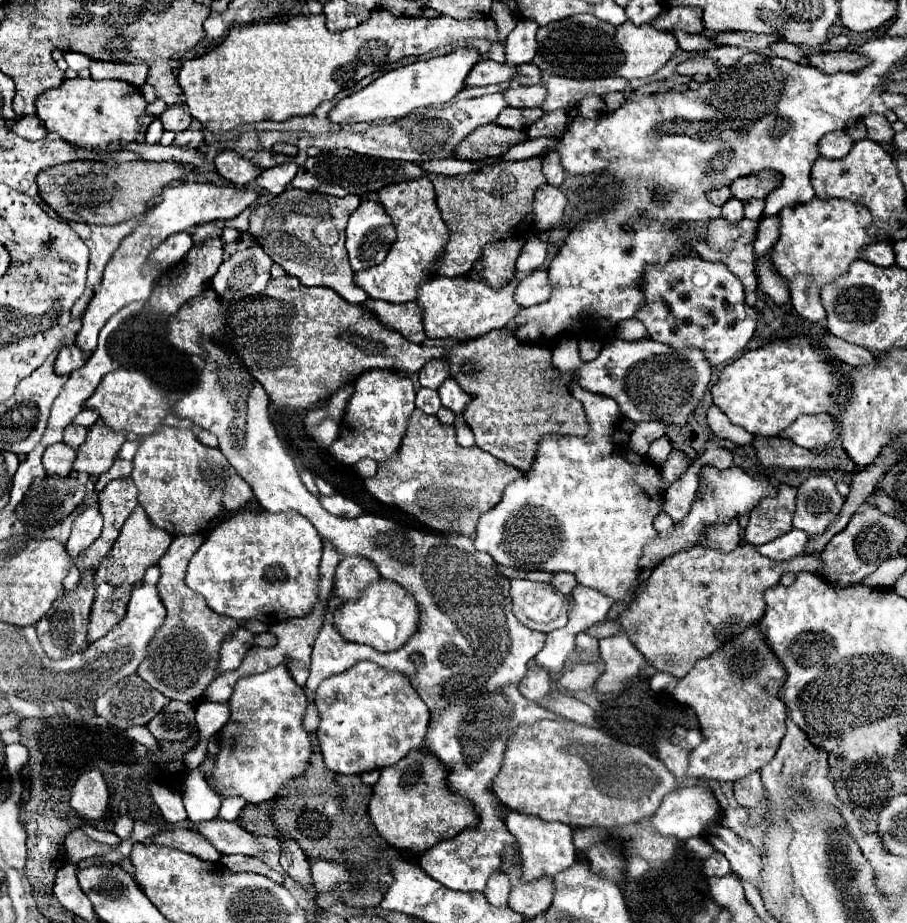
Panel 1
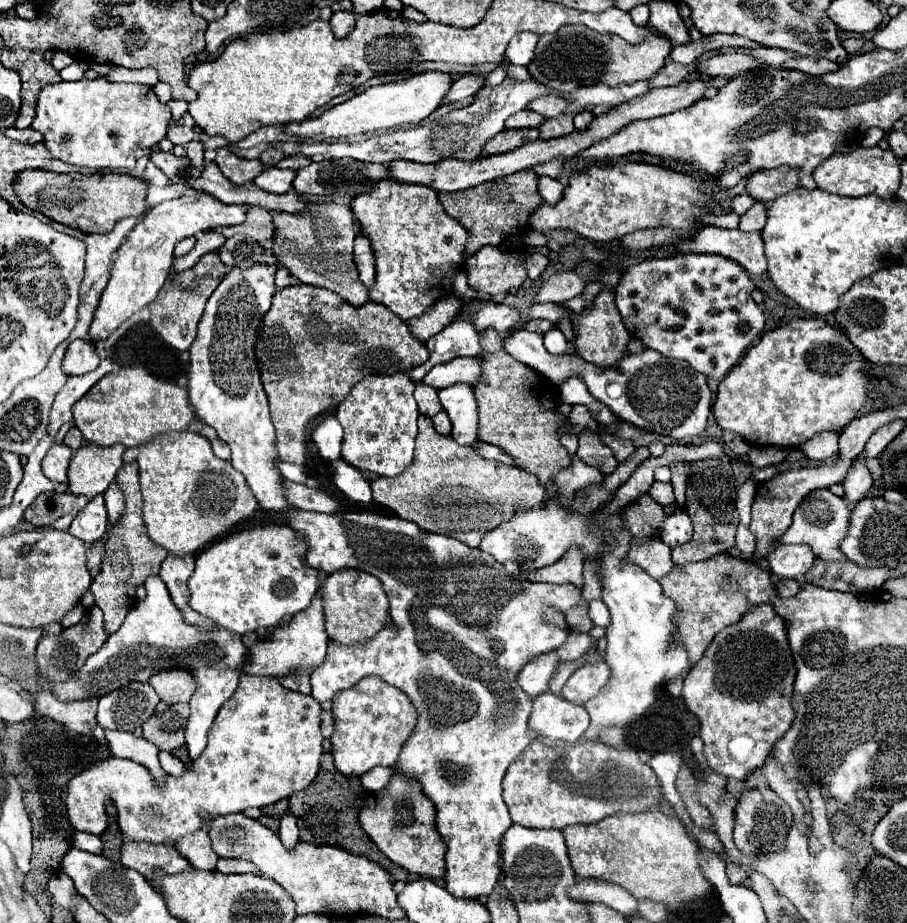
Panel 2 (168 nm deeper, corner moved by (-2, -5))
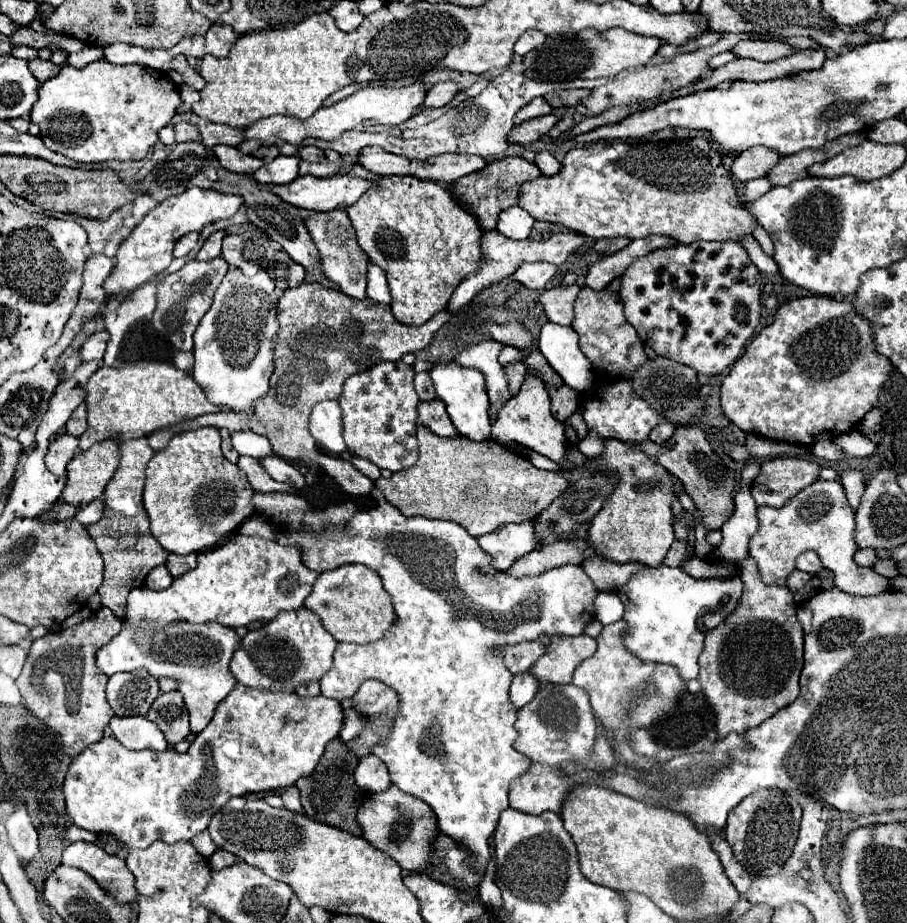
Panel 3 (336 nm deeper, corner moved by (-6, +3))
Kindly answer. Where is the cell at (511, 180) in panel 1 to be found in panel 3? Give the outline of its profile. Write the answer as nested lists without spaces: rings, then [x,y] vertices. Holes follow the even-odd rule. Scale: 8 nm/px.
[[[503,157],[503,159],[497,159],[489,165],[485,165],[481,171],[469,173],[469,175],[461,177],[459,181],[455,181],[453,183],[453,193],[457,193],[461,201],[471,205],[471,209],[473,209],[475,217],[479,219],[481,227],[489,231],[489,229],[495,229],[497,217],[499,217],[501,211],[517,205],[519,187],[525,181],[537,179],[539,175],[541,175],[541,171],[537,169],[535,163],[529,163],[523,157]]]

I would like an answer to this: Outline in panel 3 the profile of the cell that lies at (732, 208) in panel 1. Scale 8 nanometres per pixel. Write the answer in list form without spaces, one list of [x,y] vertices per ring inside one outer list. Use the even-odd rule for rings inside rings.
[[[761,177],[761,179],[753,179],[753,181],[747,181],[745,185],[745,201],[751,203],[759,197],[763,197],[767,191],[771,189],[771,183],[767,177]]]

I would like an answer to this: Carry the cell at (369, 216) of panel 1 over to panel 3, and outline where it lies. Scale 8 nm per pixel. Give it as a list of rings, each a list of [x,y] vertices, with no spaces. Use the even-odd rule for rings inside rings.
[[[369,263],[369,273],[367,273],[367,297],[377,303],[385,303],[385,305],[391,303],[391,295],[389,295],[383,269],[373,263]]]

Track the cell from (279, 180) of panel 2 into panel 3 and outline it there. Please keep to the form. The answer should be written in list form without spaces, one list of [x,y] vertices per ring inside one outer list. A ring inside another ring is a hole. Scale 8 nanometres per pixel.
[[[279,155],[271,163],[265,163],[259,171],[255,171],[255,179],[261,185],[287,185],[299,175],[299,159]]]

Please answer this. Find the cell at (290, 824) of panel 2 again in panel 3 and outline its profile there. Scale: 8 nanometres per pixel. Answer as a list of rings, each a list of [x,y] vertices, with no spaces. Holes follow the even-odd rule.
[[[289,785],[289,787],[285,787],[285,791],[283,791],[283,801],[285,801],[285,807],[289,809],[289,811],[295,811],[295,813],[299,813],[301,811],[301,803],[299,803],[299,789],[295,787],[295,785]]]

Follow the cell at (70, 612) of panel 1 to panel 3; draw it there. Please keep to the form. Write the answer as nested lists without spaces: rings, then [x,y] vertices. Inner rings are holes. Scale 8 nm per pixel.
[[[107,607],[97,609],[89,619],[79,623],[77,631],[47,633],[35,639],[23,673],[17,677],[17,687],[25,699],[25,707],[47,727],[59,733],[63,753],[79,755],[85,747],[103,737],[103,729],[113,717],[113,709],[105,699],[107,675],[95,665],[97,651],[111,641],[123,627],[123,621]]]

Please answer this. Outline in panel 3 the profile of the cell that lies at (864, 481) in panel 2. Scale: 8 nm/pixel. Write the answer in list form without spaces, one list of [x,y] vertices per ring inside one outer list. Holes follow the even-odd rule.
[[[849,469],[841,475],[841,483],[847,491],[847,499],[849,499],[849,505],[853,509],[859,507],[859,501],[861,501],[861,495],[865,491],[865,479],[863,479],[863,473],[861,471],[855,471],[855,469]]]

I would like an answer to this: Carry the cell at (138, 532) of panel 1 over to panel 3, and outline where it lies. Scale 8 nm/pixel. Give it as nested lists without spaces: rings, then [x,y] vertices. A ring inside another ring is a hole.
[[[147,437],[141,439],[131,439],[119,443],[119,453],[121,461],[111,477],[111,481],[105,487],[103,493],[103,517],[89,525],[87,531],[91,539],[95,541],[97,549],[101,551],[103,563],[105,563],[105,579],[99,589],[101,603],[103,607],[109,607],[119,619],[123,619],[127,595],[137,583],[145,583],[147,573],[165,563],[167,551],[161,547],[161,543],[151,535],[149,531],[149,519],[143,507],[143,485],[145,485],[145,467],[149,459],[155,455],[155,451],[149,447]]]

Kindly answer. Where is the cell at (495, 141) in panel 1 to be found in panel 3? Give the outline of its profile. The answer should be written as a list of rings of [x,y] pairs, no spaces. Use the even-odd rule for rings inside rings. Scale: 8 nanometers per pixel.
[[[551,113],[551,115],[543,115],[531,121],[525,121],[521,125],[515,125],[511,135],[509,135],[509,143],[517,143],[517,145],[529,145],[537,139],[541,139],[543,135],[549,133],[549,129],[559,121],[559,115]]]

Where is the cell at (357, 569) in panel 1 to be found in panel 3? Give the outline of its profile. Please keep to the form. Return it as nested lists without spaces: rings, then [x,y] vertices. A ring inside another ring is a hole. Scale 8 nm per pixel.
[[[343,565],[335,571],[319,575],[313,585],[311,595],[305,599],[305,607],[319,615],[323,627],[337,639],[345,643],[373,643],[385,635],[385,631],[395,621],[395,611],[391,597],[383,591],[383,583],[375,571],[363,565]]]

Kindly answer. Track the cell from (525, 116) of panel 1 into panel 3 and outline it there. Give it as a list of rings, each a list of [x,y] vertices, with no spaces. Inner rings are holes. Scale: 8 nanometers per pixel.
[[[533,99],[531,103],[527,103],[527,107],[523,107],[523,111],[519,111],[519,115],[515,115],[515,123],[523,123],[527,119],[535,119],[541,115],[549,115],[553,111],[553,107],[545,101],[545,99]]]

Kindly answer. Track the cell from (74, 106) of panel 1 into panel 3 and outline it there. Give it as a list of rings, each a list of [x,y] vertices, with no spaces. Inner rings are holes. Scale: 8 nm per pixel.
[[[105,59],[93,61],[81,69],[65,65],[55,77],[41,83],[37,93],[39,99],[33,103],[29,119],[35,125],[39,125],[45,147],[79,163],[109,161],[109,159],[119,159],[119,161],[143,159],[147,151],[159,141],[157,137],[159,129],[171,123],[175,109],[181,105],[179,87],[169,79],[167,73],[141,65],[113,65]]]

